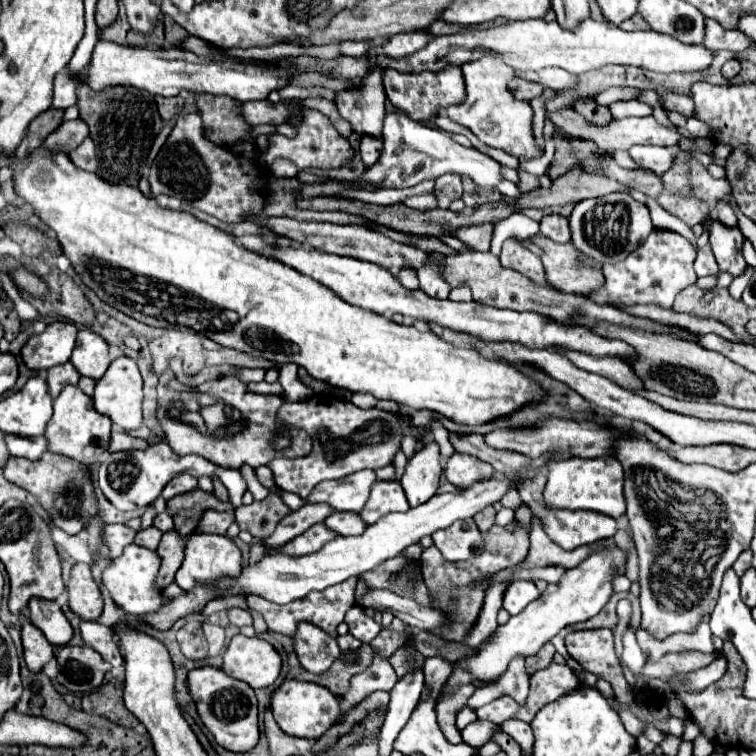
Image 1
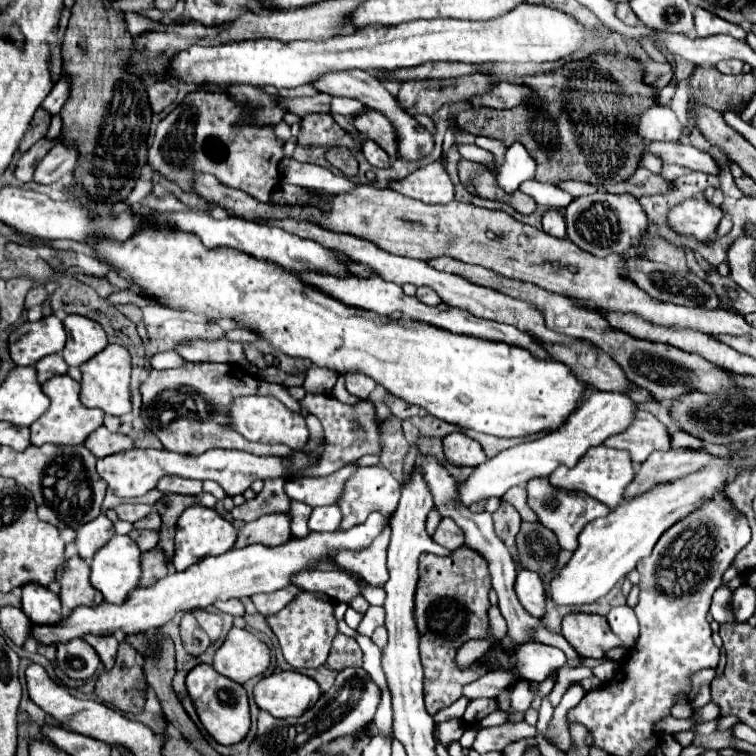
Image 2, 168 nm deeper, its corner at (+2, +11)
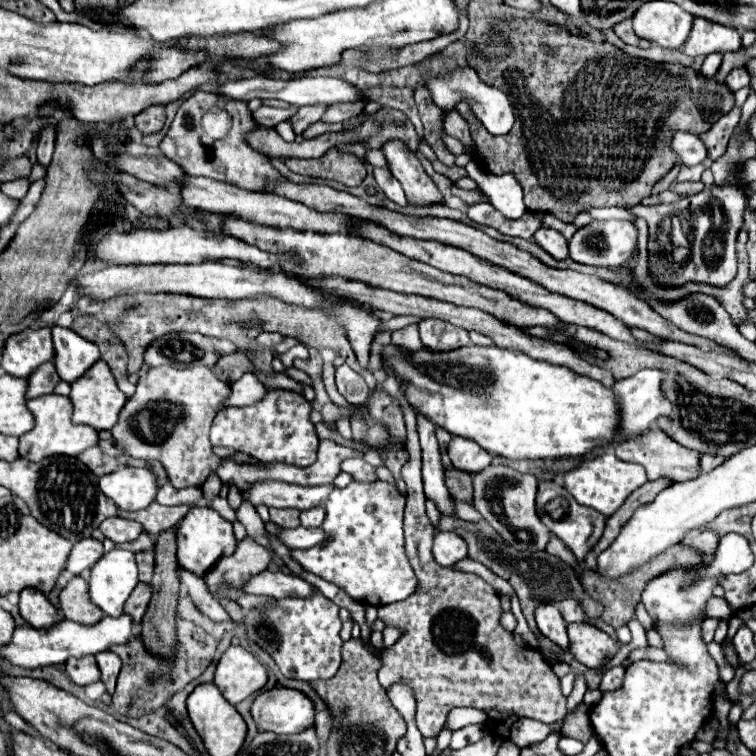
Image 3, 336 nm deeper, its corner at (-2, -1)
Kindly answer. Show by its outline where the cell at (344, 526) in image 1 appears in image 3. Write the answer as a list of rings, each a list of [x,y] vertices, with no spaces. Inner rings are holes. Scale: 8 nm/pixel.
[[[294,528],[294,530],[280,530],[278,538],[288,546],[288,548],[312,548],[312,546],[320,546],[328,540],[326,532],[322,528]]]

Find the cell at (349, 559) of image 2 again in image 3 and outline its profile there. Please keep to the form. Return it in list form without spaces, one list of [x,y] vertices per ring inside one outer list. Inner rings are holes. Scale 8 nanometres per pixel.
[[[384,480],[352,482],[346,488],[332,492],[324,508],[326,508],[326,520],[322,528],[324,532],[328,532],[328,544],[322,544],[320,548],[292,550],[292,556],[302,564],[302,568],[340,586],[348,596],[352,596],[362,604],[384,606],[398,600],[406,600],[416,590],[416,576],[404,552],[404,530],[402,530],[404,496],[398,492],[398,488]]]

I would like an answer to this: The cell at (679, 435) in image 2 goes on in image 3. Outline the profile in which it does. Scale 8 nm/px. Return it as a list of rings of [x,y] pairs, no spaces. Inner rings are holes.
[[[704,454],[704,456],[700,458],[700,470],[702,470],[702,472],[710,472],[712,468],[716,468],[716,466],[722,464],[722,462],[724,462],[722,456],[710,456],[710,454]]]

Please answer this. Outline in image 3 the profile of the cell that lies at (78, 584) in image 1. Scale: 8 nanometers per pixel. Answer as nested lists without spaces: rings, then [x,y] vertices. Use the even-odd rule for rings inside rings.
[[[72,576],[66,588],[60,592],[60,610],[66,620],[74,620],[80,624],[94,624],[104,618],[104,612],[92,604],[88,596],[88,582],[84,576]]]

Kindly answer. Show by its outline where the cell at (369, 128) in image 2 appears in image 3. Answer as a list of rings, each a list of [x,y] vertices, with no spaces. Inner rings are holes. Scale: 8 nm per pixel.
[[[388,140],[382,144],[392,176],[402,184],[410,204],[442,202],[442,194],[424,172],[416,154],[402,140]]]

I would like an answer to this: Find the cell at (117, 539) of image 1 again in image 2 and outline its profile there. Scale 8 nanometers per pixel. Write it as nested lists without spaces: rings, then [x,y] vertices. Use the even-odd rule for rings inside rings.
[[[100,514],[96,520],[80,526],[76,530],[76,548],[78,548],[78,556],[86,562],[92,560],[94,552],[106,544],[110,538],[114,536],[114,528],[112,528],[112,522]]]

